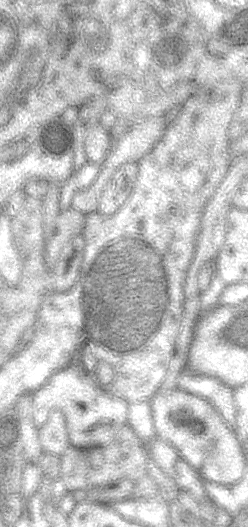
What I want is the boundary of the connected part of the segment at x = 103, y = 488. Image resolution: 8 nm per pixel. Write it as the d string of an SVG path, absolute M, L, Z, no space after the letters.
M130 479L115 480L102 485L71 491L76 502L109 504L131 498L136 482Z

